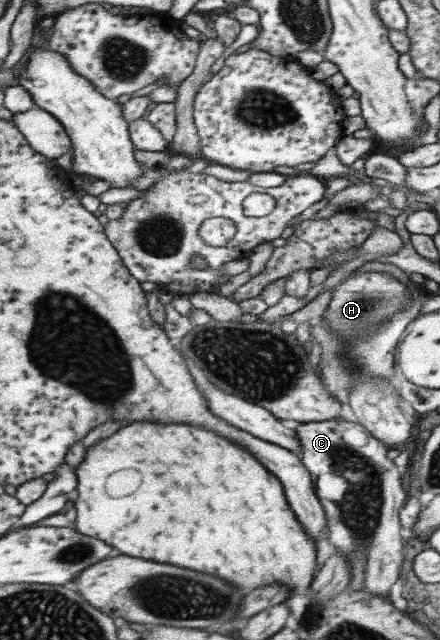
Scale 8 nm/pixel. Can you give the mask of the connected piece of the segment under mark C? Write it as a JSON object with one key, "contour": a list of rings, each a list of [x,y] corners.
{"contour":[[[333,419],[321,422],[300,423],[295,429],[303,464],[315,479],[315,488],[326,515],[328,542],[333,544],[336,552],[344,556],[348,566],[349,582],[346,588],[366,589],[375,596],[387,597],[391,584],[397,580],[403,562],[403,528],[398,519],[399,509],[409,493],[401,485],[405,482],[392,460],[386,457],[386,448],[375,440],[365,427],[359,423]]]}

